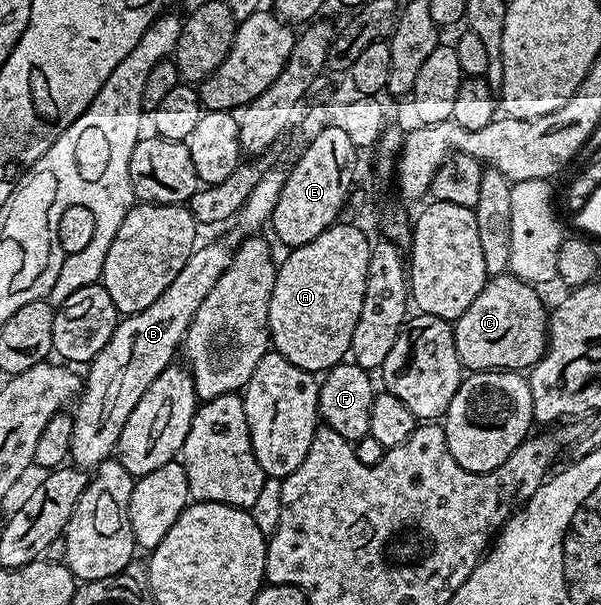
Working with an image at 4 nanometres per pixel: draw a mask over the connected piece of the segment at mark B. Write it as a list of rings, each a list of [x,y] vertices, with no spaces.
[[[280,168],[267,171],[235,214],[236,230],[214,239],[213,242],[206,243],[205,246],[204,243],[197,245],[190,260],[186,260],[186,264],[182,264],[182,272],[178,272],[178,276],[174,276],[170,288],[166,288],[166,292],[162,292],[162,296],[158,296],[158,300],[154,300],[154,304],[150,304],[150,308],[142,308],[142,312],[121,317],[117,321],[114,336],[110,336],[106,348],[102,348],[102,352],[98,352],[98,356],[93,358],[87,367],[87,370],[89,369],[88,378],[86,374],[78,401],[75,403],[77,406],[72,414],[74,436],[72,437],[72,453],[70,455],[71,461],[75,465],[81,468],[95,468],[116,454],[116,445],[122,436],[122,428],[126,424],[126,420],[130,420],[130,412],[134,412],[134,404],[138,404],[138,400],[142,400],[142,392],[146,392],[146,388],[150,388],[150,384],[154,384],[154,380],[158,380],[160,373],[167,366],[173,365],[175,358],[172,357],[175,354],[177,357],[178,351],[181,349],[186,332],[194,320],[194,312],[198,312],[198,308],[202,308],[202,300],[208,295],[210,288],[214,288],[214,284],[218,284],[222,272],[230,266],[230,260],[236,255],[240,243],[244,241],[246,236],[259,235],[260,229],[263,226],[265,229],[271,223],[274,204],[278,204],[278,196],[282,196],[284,175],[285,171]]]

